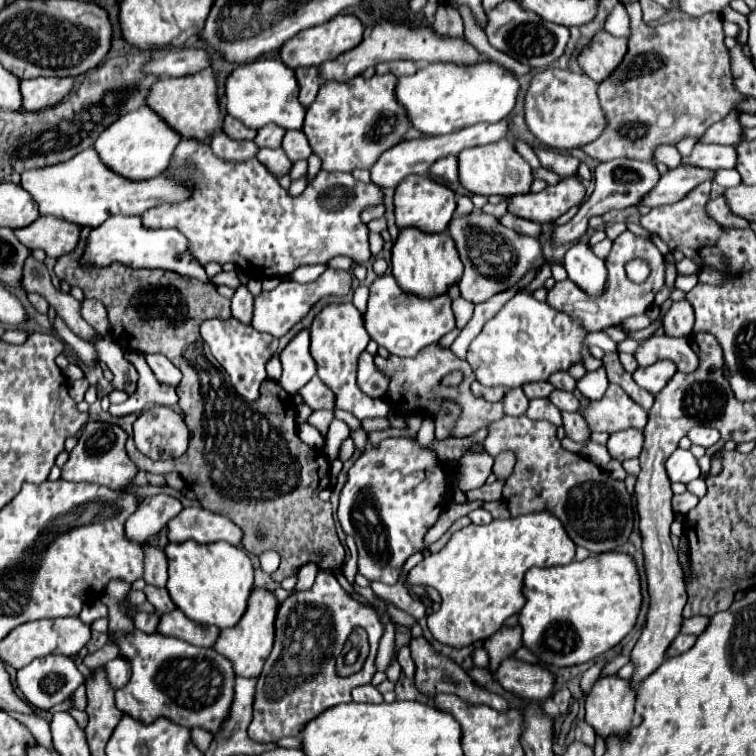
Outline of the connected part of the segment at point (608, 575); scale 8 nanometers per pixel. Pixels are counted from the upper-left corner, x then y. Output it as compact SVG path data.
M619 551L589 555L585 561L571 561L569 565L533 567L525 573L523 595L527 597L527 603L519 613L523 645L539 657L539 665L547 667L579 665L613 649L635 627L643 601L637 563L631 555Z

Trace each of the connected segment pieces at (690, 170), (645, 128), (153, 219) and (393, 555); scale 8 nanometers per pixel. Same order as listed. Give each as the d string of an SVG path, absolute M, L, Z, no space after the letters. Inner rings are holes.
M681 163L673 171L669 169L665 175L661 175L657 187L653 189L653 193L645 197L645 201L641 201L641 205L659 207L665 203L677 203L697 185L705 181L713 181L713 177L715 177L715 171L711 169L697 169L693 165Z
M639 1L627 3L625 9L631 17L631 33L633 33L629 39L629 51L621 67L617 67L617 73L613 73L613 77L607 77L607 81L599 85L601 107L605 109L609 125L597 141L581 149L597 161L611 161L617 157L655 161L655 149L659 145L677 145L681 139L687 137L701 139L713 123L721 121L723 117L727 117L729 111L737 109L737 105L743 103L747 95L735 89L731 57L729 49L725 47L723 17L719 13L705 13L699 19L689 17L673 21L669 25L649 27L641 21Z
M193 139L179 141L179 145L173 151L173 159L165 171L173 173L173 177L177 179L181 175L187 175L187 179L191 181L191 195L185 201L161 203L155 209L145 211L141 215L143 227L179 229L189 241L189 253L197 257L201 265L207 265L211 261L223 265L231 261L239 265L243 273L251 273L253 269L253 275L251 275L253 279L269 279L269 277L285 277L299 265L327 263L335 255L351 257L353 263L357 265L367 263L371 259L367 225L361 221L359 213L367 205L381 203L383 193L373 183L365 185L353 179L351 173L329 173L321 169L299 197L291 197L289 191L279 185L277 177L261 161L257 159L249 159L243 163L221 161L219 157L213 155L209 145Z
M385 439L385 441L381 441L381 445L379 445L377 449L373 449L371 445L367 445L367 449L363 451L363 455L361 455L361 457L353 463L353 467L349 469L349 479L347 479L347 483L345 483L343 491L341 491L341 497L339 497L339 511L337 511L337 517L339 517L341 529L343 529L347 535L351 535L351 537L355 539L355 545L357 545L357 559L359 559L359 573L365 575L369 581L381 581L381 583L385 583L385 585L395 585L395 583L399 581L399 577L401 577L401 571L403 571L405 561L407 561L413 553L423 551L425 535L427 535L427 531L435 525L435 521L439 519L439 513L441 513L443 507L445 507L443 495L445 495L447 483L445 483L445 477L443 477L443 469L437 467L437 463L439 463L437 455L435 455L431 449L425 449L425 447L417 445L413 439Z

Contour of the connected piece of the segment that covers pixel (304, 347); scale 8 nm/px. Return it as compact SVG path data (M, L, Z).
M309 331L295 335L291 343L281 351L279 359L283 365L279 383L289 395L295 395L315 375L315 361L309 353Z

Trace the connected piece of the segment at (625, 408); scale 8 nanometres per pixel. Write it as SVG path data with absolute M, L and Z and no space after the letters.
M609 383L605 395L597 401L589 401L587 407L579 407L579 413L587 421L591 431L623 431L629 427L643 429L647 423L647 411L641 409L619 385Z

